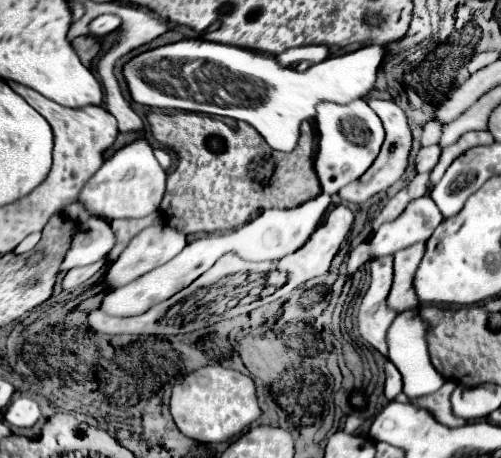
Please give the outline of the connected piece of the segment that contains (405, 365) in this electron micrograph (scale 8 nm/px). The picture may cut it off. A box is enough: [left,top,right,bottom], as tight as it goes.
[390,309,444,399]

